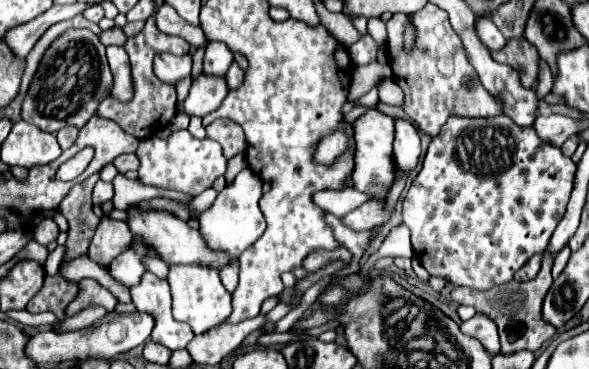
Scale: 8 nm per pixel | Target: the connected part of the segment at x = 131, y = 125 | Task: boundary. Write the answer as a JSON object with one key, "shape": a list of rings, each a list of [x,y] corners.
{"shape":[[[150,16],[146,20],[146,26],[140,34],[136,34],[134,38],[128,38],[126,42],[126,52],[130,56],[130,70],[132,70],[132,84],[134,84],[134,96],[130,102],[122,102],[118,98],[108,96],[100,108],[98,114],[102,118],[110,118],[114,120],[124,132],[136,136],[136,138],[148,138],[158,134],[164,126],[168,126],[168,122],[174,118],[176,114],[176,88],[174,84],[166,84],[159,80],[152,70],[152,60],[156,54],[160,52],[172,52],[172,54],[186,54],[190,50],[190,44],[184,38],[178,36],[168,36],[164,32],[160,32],[156,28],[156,20],[154,16]]]}

